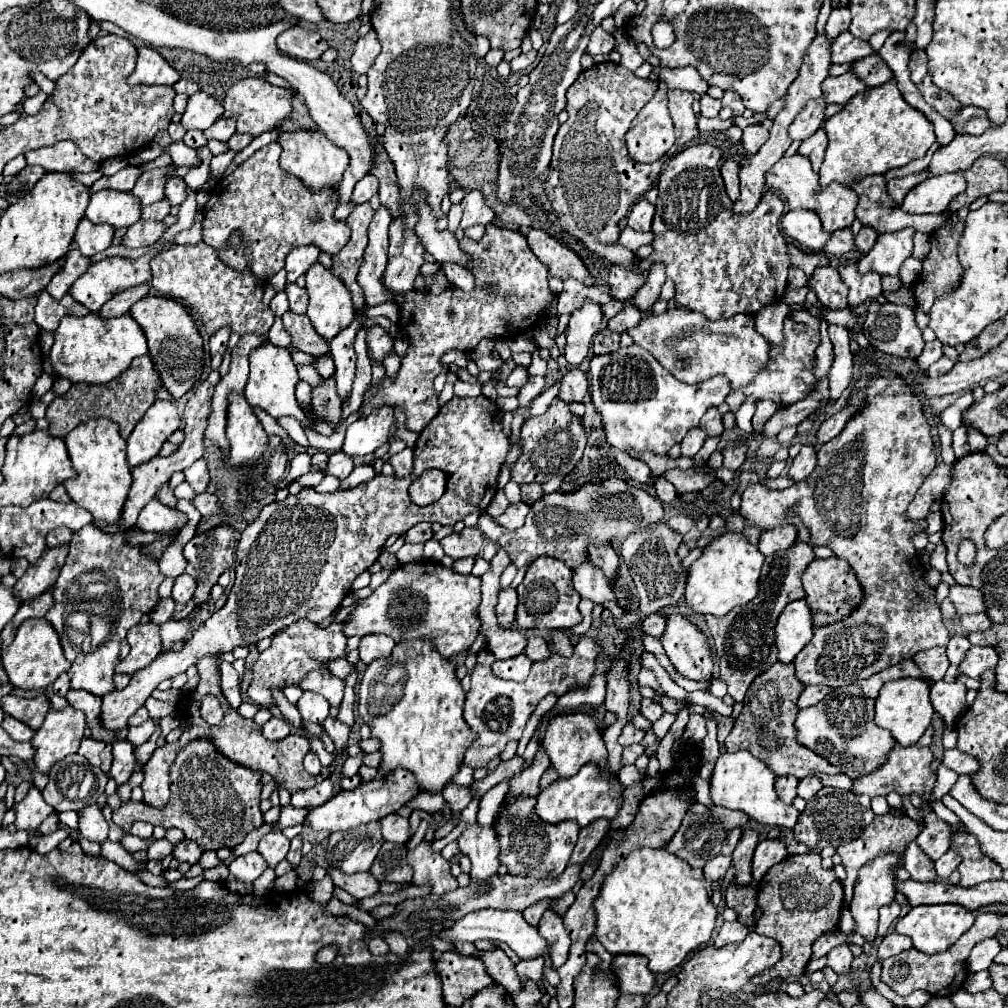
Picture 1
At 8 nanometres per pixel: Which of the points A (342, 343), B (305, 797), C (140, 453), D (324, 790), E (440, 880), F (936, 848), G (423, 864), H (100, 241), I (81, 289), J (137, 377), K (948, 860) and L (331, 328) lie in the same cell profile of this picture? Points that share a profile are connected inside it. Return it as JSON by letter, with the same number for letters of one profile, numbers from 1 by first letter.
{"A":1,"B":2,"C":3,"D":2,"E":4,"F":5,"G":4,"H":6,"I":7,"J":8,"K":9,"L":10}

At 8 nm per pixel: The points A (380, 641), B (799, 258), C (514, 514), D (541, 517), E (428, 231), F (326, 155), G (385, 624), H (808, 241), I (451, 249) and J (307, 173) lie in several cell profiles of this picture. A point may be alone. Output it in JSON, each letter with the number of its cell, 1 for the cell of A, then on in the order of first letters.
{"A":1,"B":2,"C":3,"D":4,"E":5,"F":6,"G":7,"H":8,"I":5,"J":6}

